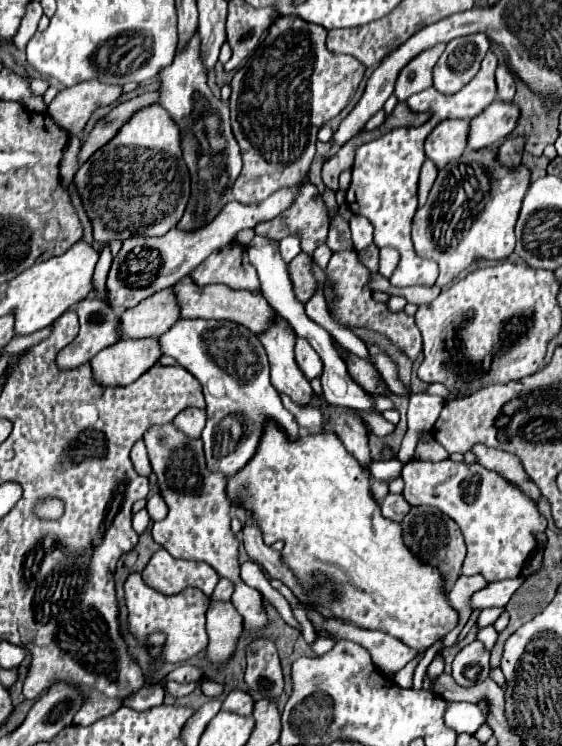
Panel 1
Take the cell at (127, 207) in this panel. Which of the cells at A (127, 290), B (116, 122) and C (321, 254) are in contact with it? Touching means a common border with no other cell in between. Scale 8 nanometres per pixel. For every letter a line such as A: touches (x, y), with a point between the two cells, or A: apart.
A: touches (150, 236)
B: touches (119, 131)
C: apart

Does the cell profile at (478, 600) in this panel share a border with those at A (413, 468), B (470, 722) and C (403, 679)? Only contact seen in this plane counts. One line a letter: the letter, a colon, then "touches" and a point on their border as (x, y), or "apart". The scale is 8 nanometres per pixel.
A: touches (504, 579)
B: apart
C: apart

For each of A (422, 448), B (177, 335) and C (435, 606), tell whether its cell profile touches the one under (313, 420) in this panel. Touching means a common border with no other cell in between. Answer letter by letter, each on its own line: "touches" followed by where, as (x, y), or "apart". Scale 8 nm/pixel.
A: apart
B: touches (290, 413)
C: touches (310, 433)

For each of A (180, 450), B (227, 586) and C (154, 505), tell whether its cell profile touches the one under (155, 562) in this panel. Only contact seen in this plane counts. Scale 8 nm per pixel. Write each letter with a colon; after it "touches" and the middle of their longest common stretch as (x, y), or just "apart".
A: touches (191, 559)
B: touches (215, 586)
C: apart

